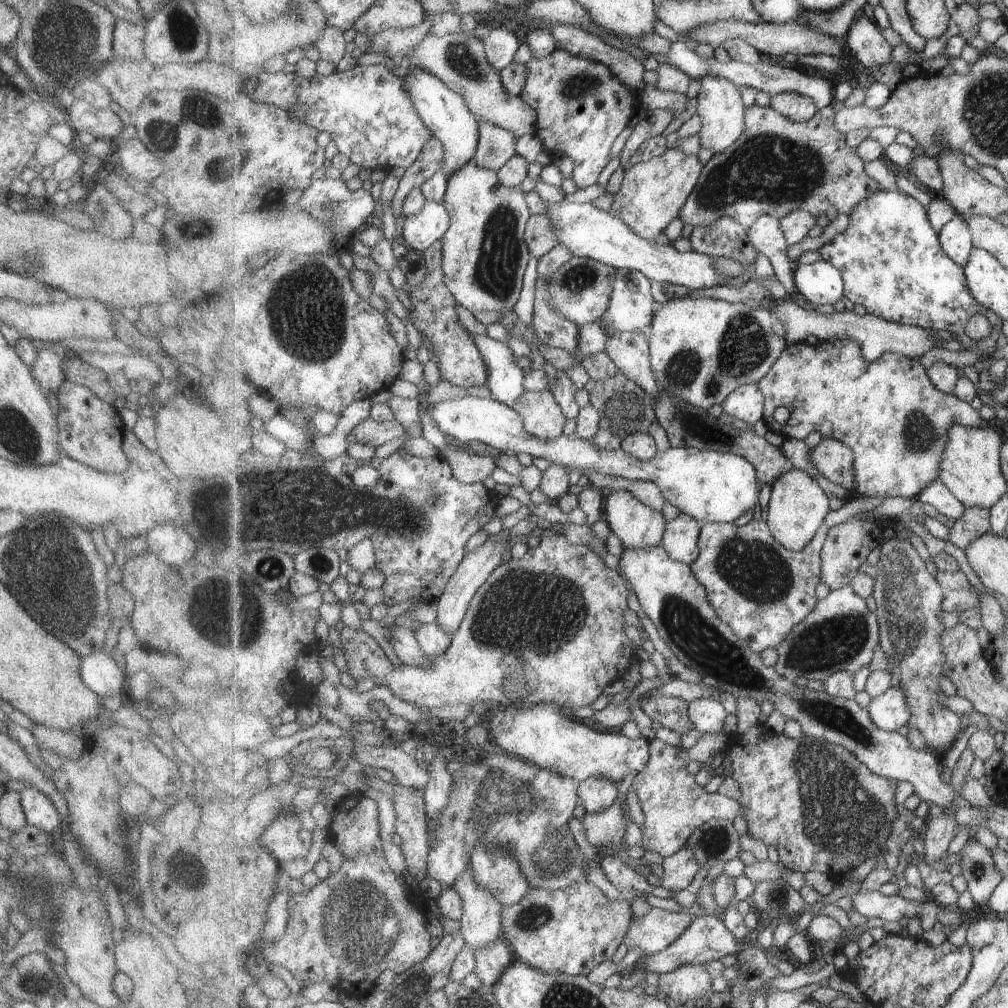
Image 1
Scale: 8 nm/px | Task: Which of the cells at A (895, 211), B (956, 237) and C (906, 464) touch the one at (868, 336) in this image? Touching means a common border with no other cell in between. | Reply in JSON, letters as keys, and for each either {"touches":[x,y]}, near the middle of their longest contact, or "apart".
{"A":{"touches":[898,322]},"B":"apart","C":{"touches":[863,353]}}

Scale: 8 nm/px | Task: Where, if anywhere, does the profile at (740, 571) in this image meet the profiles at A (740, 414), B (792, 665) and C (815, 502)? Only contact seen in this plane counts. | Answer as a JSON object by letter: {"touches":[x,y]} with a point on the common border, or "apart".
{"A":"apart","B":{"touches":[797,625]},"C":{"touches":[786,546]}}

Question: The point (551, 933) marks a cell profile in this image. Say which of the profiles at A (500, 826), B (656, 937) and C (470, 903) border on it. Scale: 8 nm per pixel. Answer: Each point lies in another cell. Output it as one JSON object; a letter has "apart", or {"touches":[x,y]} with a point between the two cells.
{"A":{"touches":[556,889]},"B":{"touches":[627,932]},"C":{"touches":[502,921]}}

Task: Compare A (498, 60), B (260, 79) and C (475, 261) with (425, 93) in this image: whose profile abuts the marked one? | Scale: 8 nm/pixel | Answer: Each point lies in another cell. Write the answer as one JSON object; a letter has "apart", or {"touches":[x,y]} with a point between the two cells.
{"A":"apart","B":{"touches":[416,108]},"C":{"touches":[461,166]}}

